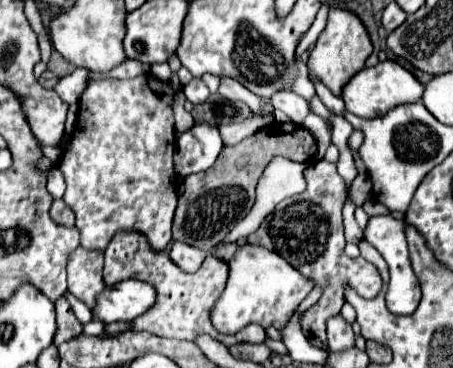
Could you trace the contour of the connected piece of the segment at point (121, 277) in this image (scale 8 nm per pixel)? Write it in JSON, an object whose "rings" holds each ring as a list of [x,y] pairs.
{"rings":[[[117,233],[117,237],[113,237],[109,247],[105,249],[103,281],[105,285],[115,285],[128,279],[139,279],[155,287],[157,301],[149,311],[145,311],[141,317],[135,317],[131,321],[133,331],[147,331],[157,337],[183,339],[183,341],[195,341],[199,335],[207,333],[215,341],[223,343],[225,347],[231,347],[237,343],[263,343],[265,329],[259,325],[249,325],[237,335],[227,335],[227,337],[211,329],[209,309],[219,299],[219,293],[223,293],[225,289],[227,271],[229,271],[227,263],[209,253],[197,273],[185,273],[167,257],[167,251],[159,251],[159,253],[151,251],[147,245],[147,239],[141,233]]]}

